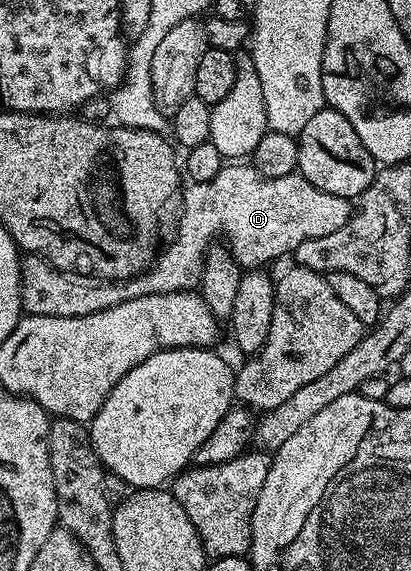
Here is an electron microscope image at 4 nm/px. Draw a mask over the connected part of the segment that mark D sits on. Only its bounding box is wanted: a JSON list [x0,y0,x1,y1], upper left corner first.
[21,162,353,318]

